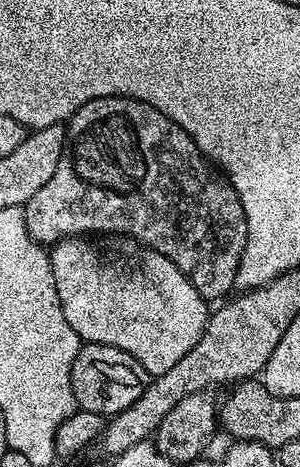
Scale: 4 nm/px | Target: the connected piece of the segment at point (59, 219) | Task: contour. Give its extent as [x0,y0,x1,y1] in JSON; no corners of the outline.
[23,96,247,300]

